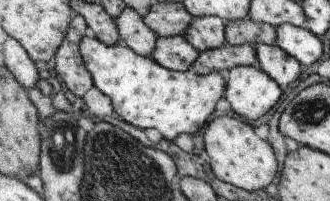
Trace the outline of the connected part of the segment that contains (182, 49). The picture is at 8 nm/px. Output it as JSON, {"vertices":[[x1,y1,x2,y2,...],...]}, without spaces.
{"vertices":[[181,34,172,37,157,37,151,57,165,68,186,71,191,69,197,55,198,50]]}

